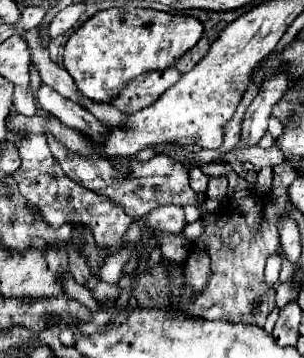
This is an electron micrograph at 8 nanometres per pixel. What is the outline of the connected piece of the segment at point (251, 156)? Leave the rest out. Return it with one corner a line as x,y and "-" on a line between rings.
259,145
249,149
233,149
233,159
241,163
251,163
255,167
275,167
287,161
281,149
277,149
277,145
273,145
271,149
263,149

